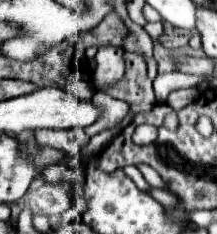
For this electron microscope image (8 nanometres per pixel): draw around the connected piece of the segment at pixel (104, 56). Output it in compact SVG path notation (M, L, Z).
M100 47L94 61L96 69L92 73L92 83L96 91L112 87L124 77L124 49Z

